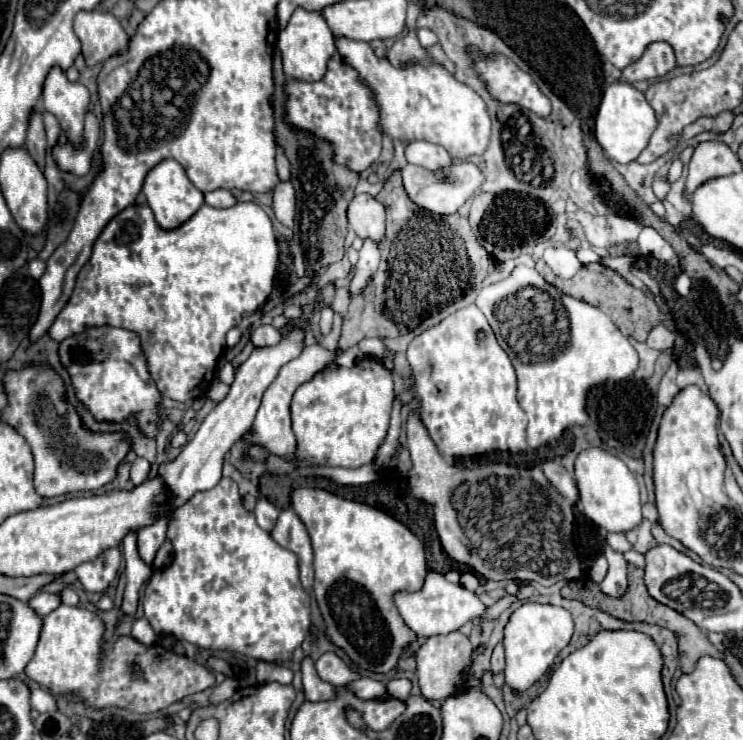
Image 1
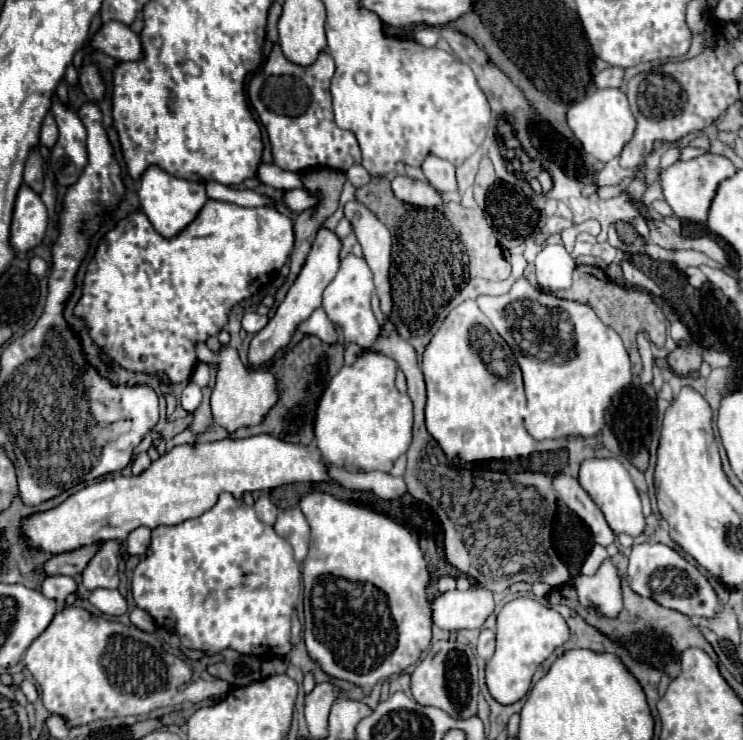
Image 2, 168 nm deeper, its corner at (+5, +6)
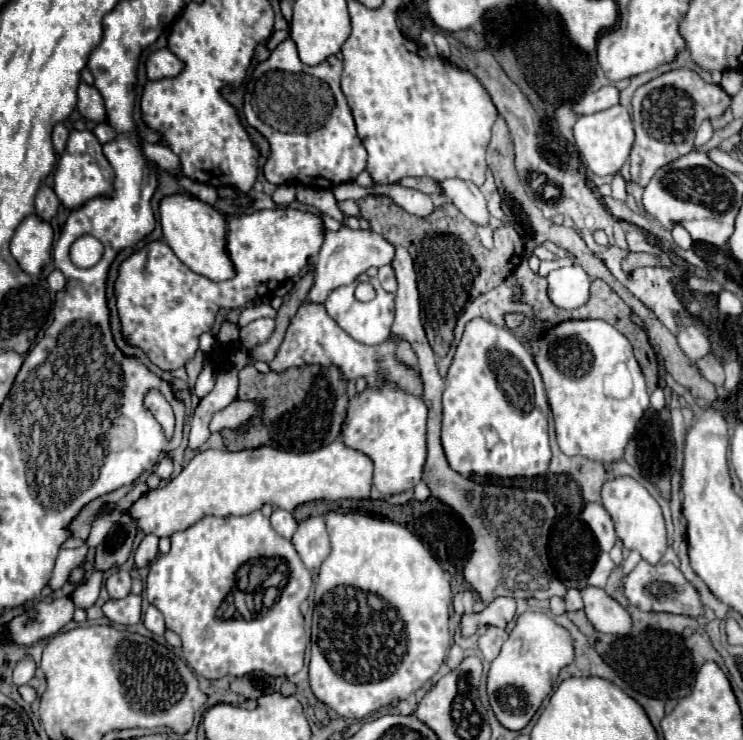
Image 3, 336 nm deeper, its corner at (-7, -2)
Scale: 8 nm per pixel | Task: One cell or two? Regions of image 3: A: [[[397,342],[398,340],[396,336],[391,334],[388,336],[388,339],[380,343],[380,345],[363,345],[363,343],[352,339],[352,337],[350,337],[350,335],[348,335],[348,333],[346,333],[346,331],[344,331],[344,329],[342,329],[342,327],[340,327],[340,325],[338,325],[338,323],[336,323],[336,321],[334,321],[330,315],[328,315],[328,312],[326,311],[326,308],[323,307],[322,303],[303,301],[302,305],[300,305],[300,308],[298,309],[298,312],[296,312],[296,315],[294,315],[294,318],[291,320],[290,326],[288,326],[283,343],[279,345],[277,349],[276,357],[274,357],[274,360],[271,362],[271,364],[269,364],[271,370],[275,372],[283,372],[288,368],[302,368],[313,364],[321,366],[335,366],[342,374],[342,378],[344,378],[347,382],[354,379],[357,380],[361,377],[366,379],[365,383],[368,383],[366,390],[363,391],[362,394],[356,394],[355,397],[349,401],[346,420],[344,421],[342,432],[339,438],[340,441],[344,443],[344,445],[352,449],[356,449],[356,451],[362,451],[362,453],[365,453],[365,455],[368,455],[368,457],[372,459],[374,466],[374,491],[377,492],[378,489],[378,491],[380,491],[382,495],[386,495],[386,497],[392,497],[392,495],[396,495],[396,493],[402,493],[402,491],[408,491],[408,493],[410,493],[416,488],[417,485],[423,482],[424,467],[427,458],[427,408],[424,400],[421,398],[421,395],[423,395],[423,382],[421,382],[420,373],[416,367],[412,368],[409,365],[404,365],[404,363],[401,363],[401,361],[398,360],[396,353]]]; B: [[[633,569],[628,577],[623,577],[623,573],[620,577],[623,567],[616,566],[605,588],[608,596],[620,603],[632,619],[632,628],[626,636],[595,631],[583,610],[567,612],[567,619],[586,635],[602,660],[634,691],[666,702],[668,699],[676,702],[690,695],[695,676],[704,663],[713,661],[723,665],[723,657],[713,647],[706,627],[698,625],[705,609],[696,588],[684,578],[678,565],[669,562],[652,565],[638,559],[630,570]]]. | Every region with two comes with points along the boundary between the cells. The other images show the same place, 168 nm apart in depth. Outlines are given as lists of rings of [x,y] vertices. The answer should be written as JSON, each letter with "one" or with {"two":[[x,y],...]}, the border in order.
{"A":{"two":[[368,386],[377,389],[388,383],[420,398]]},"B":{"two":[[623,577],[621,585],[625,598],[642,610],[679,613],[699,619]]}}

